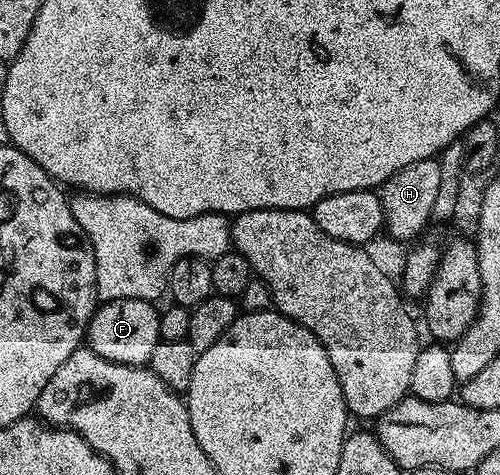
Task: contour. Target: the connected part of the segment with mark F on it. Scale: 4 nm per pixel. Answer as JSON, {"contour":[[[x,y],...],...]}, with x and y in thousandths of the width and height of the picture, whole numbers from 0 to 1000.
{"contour":[[[274,627],[228,632],[194,642],[190,661],[176,676],[172,726],[196,749],[254,771],[296,771],[320,709],[320,653],[306,638]]]}

